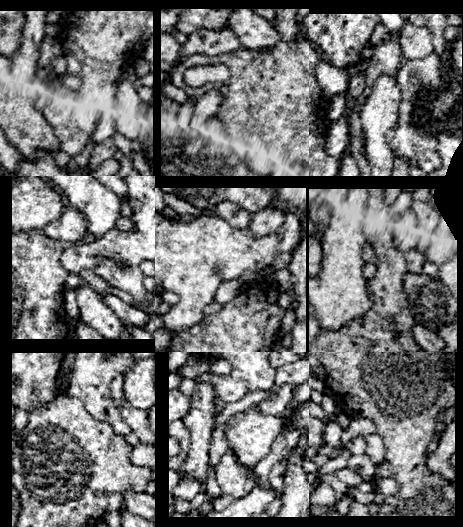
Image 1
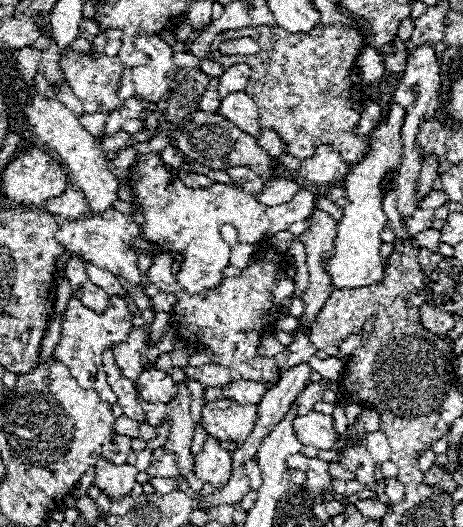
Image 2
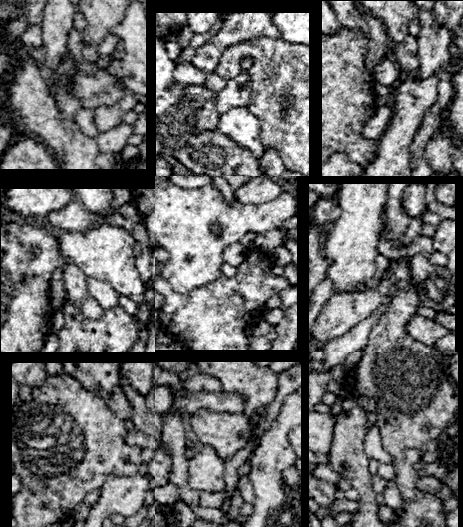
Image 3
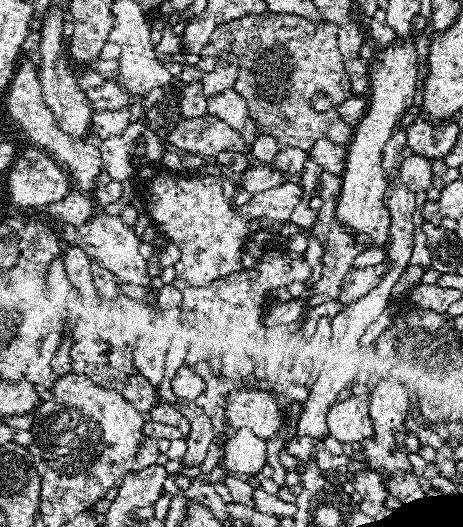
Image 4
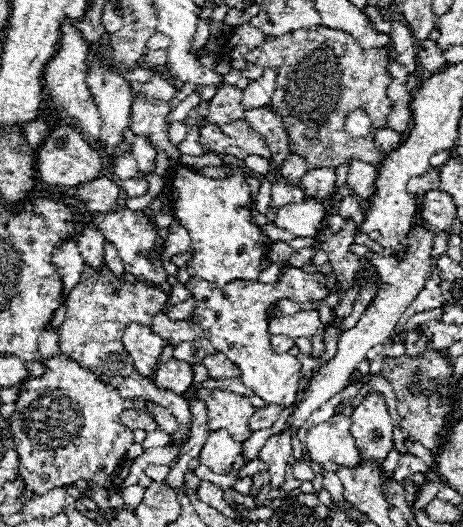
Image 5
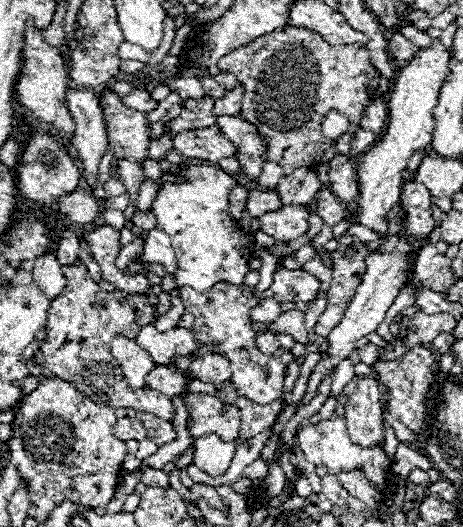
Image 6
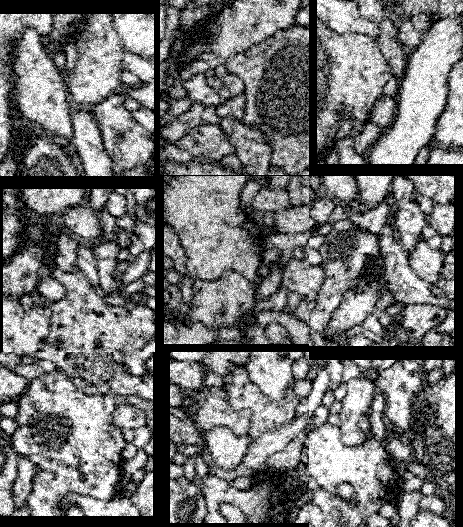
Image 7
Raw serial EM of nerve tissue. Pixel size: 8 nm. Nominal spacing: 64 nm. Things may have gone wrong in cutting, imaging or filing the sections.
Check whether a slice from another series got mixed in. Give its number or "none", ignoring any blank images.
none

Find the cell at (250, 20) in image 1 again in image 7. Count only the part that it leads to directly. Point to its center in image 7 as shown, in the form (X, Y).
(342, 17)

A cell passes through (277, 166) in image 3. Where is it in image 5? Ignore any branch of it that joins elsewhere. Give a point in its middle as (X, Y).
(295, 168)

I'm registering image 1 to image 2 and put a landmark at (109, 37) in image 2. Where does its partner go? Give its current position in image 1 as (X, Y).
(70, 76)

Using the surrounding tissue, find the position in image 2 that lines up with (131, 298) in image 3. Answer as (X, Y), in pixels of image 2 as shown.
(131, 285)

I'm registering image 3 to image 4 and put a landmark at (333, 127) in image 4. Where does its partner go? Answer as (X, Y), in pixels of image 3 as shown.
(353, 146)

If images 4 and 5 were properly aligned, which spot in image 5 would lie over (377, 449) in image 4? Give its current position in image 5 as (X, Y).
(351, 469)

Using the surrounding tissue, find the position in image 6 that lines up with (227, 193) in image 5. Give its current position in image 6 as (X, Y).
(205, 198)

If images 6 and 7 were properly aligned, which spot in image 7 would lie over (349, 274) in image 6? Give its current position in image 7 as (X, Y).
(340, 268)

